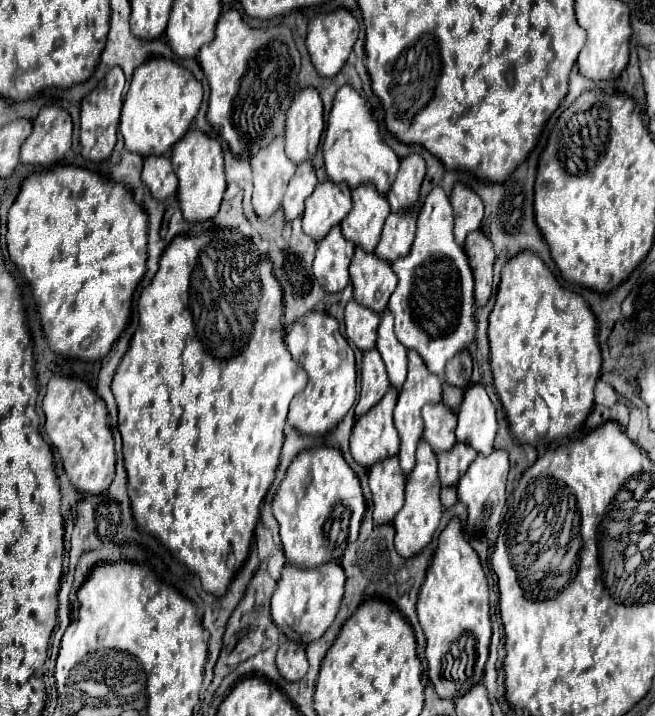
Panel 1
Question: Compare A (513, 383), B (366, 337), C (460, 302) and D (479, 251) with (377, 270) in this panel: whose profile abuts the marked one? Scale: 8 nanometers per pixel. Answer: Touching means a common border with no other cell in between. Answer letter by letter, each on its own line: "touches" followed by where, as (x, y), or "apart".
A: apart
B: touches (365, 306)
C: touches (396, 283)
D: apart

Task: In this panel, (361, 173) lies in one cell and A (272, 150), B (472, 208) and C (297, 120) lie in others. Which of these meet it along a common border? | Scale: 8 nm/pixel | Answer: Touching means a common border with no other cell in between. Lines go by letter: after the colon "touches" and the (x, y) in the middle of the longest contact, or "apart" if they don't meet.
A: apart
B: apart
C: touches (322, 134)

